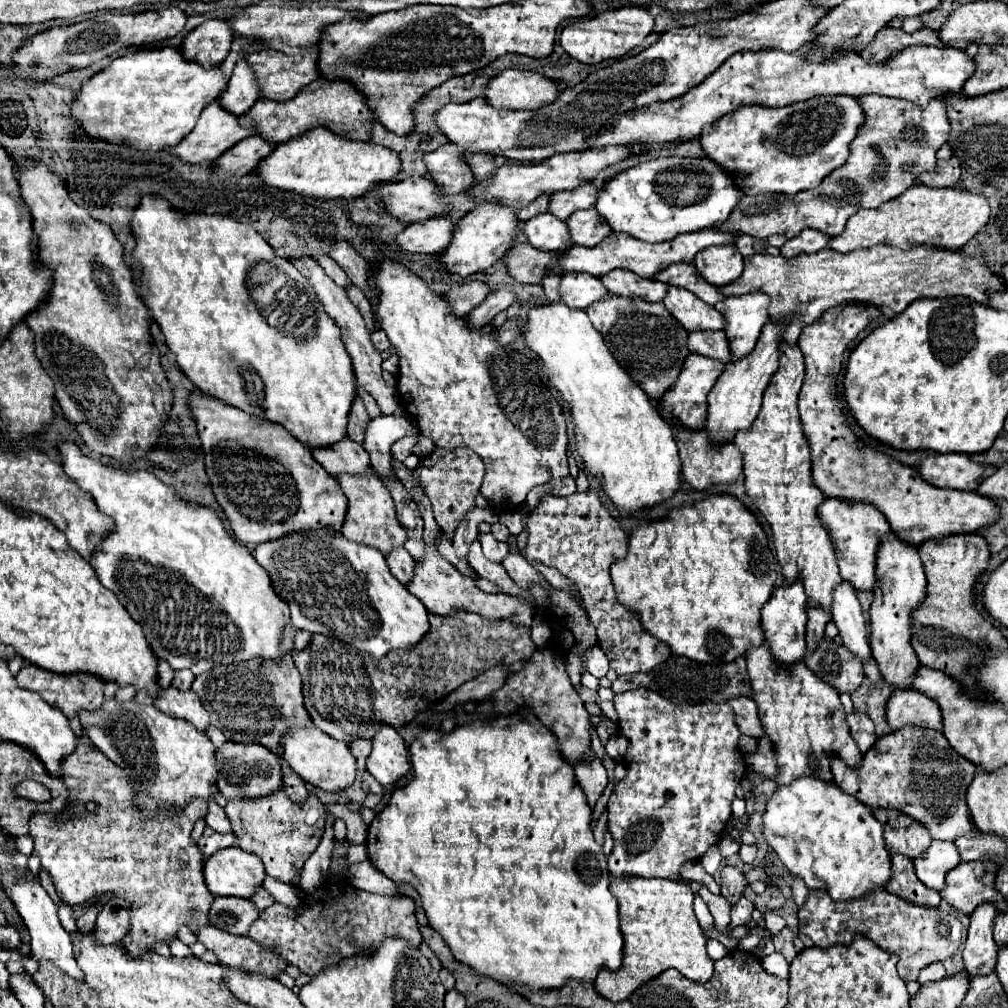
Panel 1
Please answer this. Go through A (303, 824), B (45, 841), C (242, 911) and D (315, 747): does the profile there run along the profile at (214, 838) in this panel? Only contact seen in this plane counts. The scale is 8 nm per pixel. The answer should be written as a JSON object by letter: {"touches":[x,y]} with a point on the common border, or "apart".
{"A":{"touches":[235,838]},"B":{"touches":[200,850]},"C":"apart","D":"apart"}

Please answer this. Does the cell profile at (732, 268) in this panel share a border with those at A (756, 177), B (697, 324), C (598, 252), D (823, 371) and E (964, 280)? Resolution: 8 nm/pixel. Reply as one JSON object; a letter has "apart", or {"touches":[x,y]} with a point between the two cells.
{"A":"apart","B":"apart","C":{"touches":[711,247]},"D":"apart","E":{"touches":[737,278]}}

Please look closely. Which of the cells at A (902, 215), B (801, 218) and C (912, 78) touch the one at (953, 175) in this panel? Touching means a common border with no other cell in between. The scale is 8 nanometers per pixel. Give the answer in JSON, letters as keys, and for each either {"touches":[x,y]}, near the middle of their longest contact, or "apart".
{"A":{"touches":[935,186]},"B":{"touches":[927,170]},"C":"apart"}

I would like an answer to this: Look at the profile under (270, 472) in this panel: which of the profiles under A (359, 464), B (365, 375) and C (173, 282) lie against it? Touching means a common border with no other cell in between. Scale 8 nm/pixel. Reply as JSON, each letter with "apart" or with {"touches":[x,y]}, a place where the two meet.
{"A":{"touches":[321,466]},"B":"apart","C":{"touches":[255,415]}}

